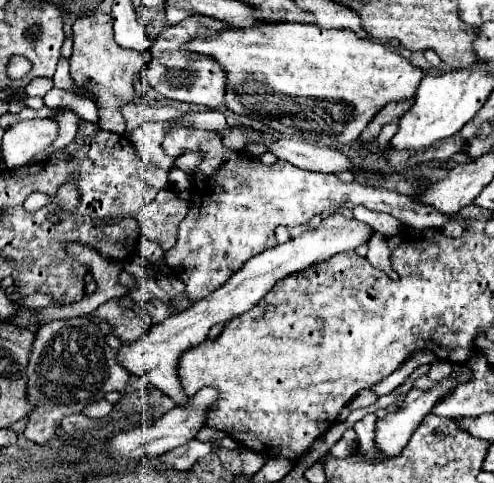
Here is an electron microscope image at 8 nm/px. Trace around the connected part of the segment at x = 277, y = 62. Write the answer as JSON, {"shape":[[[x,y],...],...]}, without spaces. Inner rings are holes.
{"shape":[[[286,20],[250,28],[232,26],[214,36],[194,36],[182,46],[182,50],[208,56],[222,66],[228,78],[224,106],[230,112],[254,122],[262,122],[272,132],[278,132],[286,138],[306,138],[318,146],[354,142],[378,110],[382,110],[388,102],[412,98],[426,76],[406,58],[384,48],[372,38],[358,38],[350,30],[324,30],[316,24],[298,24]]]}

